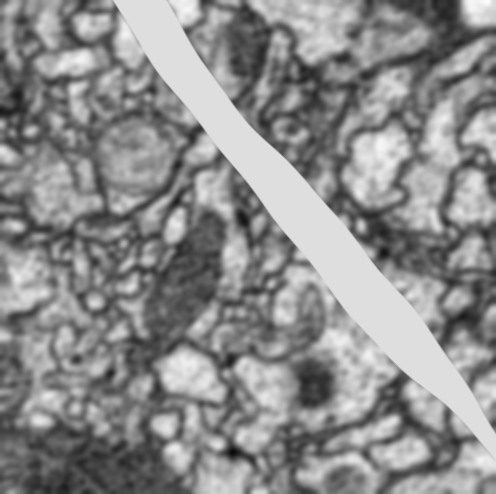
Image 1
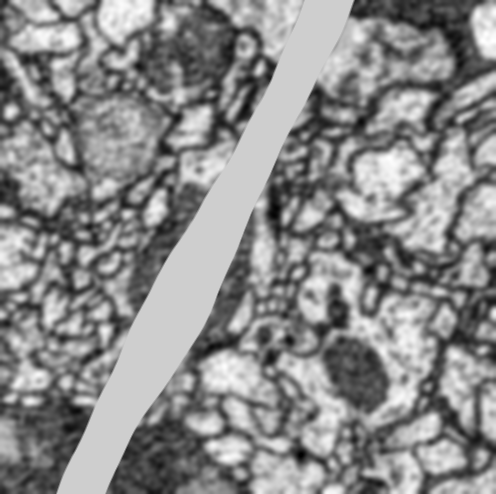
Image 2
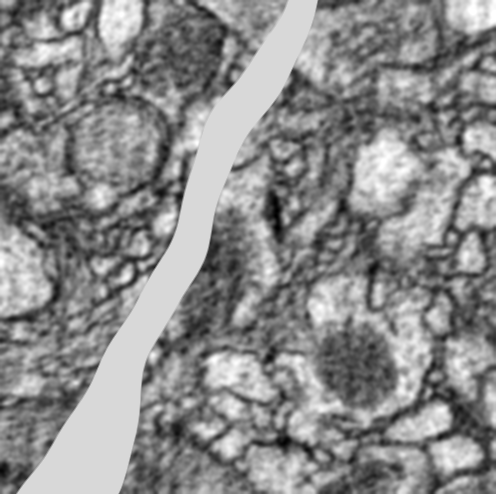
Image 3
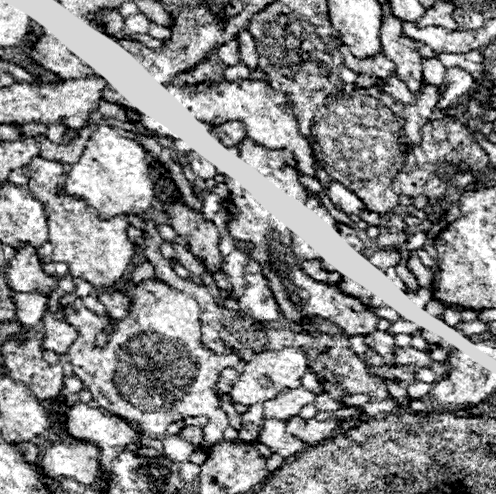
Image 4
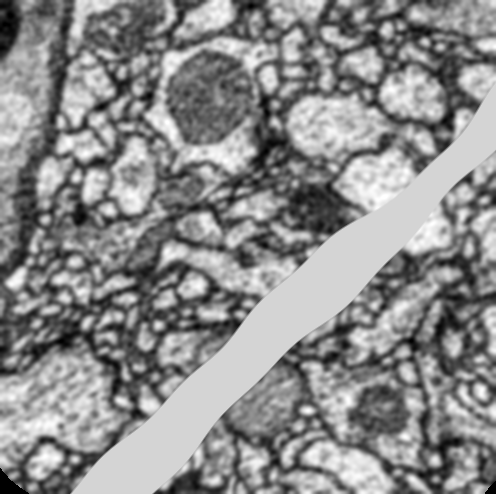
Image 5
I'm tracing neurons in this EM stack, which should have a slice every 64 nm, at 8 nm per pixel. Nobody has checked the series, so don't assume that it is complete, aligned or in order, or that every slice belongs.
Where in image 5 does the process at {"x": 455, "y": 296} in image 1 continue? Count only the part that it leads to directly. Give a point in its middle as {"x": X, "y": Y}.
{"x": 292, "y": 43}

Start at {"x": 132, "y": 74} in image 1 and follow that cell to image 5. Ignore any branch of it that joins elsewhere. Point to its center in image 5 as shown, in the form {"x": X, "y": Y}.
{"x": 290, "y": 447}

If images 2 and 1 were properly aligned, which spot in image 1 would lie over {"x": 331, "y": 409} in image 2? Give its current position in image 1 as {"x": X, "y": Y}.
{"x": 271, "y": 411}

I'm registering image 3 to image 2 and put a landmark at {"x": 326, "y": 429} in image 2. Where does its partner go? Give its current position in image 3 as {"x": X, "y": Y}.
{"x": 314, "y": 419}

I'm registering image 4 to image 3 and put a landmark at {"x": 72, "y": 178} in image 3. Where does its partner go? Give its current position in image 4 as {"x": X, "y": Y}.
{"x": 398, "y": 177}

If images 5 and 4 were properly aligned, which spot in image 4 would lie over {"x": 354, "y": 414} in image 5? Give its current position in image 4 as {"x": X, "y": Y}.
{"x": 313, "y": 52}

